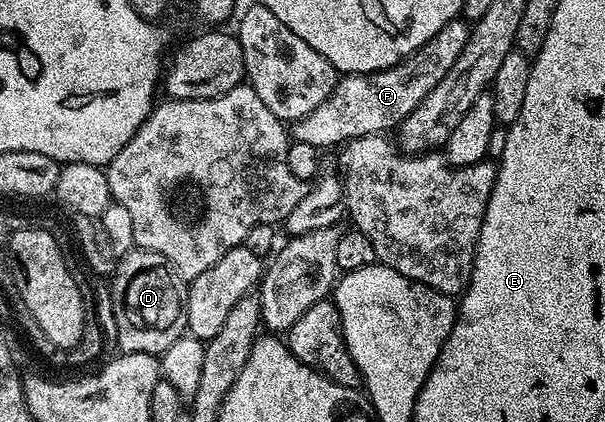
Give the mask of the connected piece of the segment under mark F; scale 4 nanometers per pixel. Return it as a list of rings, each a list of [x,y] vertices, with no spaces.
[[[464,18],[450,19],[447,25],[429,43],[425,43],[414,55],[370,75],[345,75],[338,78],[335,89],[307,117],[296,120],[291,127],[294,140],[303,145],[315,145],[319,149],[336,148],[350,139],[364,135],[379,135],[400,128],[412,111],[447,77],[447,69],[455,65],[463,45],[469,40],[470,24]]]

